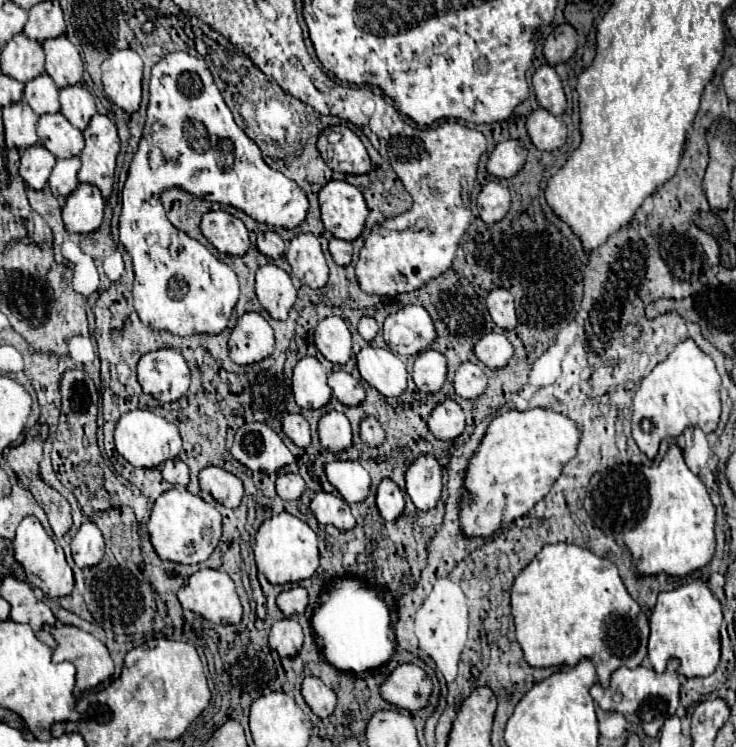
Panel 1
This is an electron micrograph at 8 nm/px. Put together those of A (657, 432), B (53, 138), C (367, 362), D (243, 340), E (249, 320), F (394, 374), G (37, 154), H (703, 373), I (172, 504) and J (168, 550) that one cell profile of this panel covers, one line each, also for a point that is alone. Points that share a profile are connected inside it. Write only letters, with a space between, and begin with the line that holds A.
A H
B
C F
D E
G
I J

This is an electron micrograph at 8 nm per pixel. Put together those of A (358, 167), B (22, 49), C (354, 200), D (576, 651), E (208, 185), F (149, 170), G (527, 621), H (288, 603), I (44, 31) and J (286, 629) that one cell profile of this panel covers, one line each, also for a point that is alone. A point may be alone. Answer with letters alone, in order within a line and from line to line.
A
B
C
D G
E F
H
I
J

